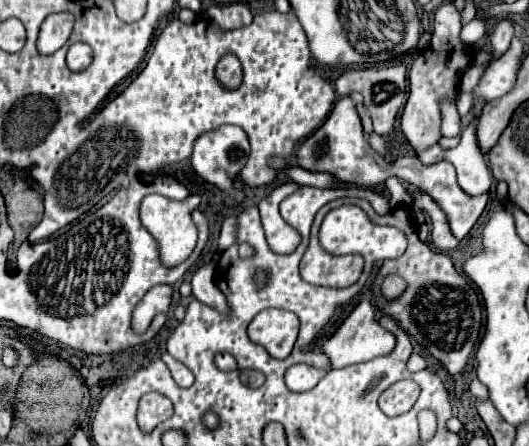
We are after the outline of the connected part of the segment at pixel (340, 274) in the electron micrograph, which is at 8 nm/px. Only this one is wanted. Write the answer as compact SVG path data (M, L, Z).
M341 198L328 202L326 206L322 206L314 218L312 224L312 232L310 232L310 244L304 252L304 258L300 262L300 274L306 282L318 284L318 286L330 286L332 288L348 287L359 279L363 267L364 260L358 254L345 256L335 256L326 254L322 250L322 246L318 244L318 236L316 236L316 228L320 228L324 216L330 210L342 206L342 204L350 204L350 198Z

